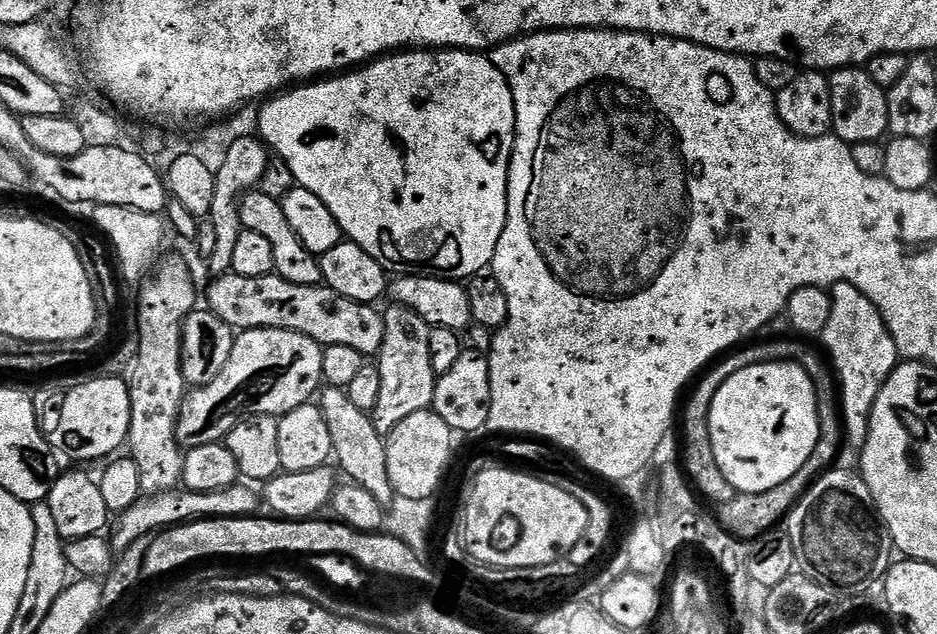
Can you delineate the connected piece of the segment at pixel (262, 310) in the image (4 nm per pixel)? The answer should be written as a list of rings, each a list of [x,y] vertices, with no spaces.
[[[229,272],[217,276],[208,288],[207,307],[233,330],[277,328],[306,334],[322,346],[351,346],[365,358],[379,357],[384,341],[384,317],[372,304],[359,304],[324,284],[298,286],[275,274],[240,276]]]

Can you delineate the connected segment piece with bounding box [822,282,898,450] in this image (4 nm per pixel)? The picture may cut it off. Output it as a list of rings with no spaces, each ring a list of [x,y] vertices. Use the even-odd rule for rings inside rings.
[[[845,282],[831,285],[830,291],[832,309],[822,339],[828,347],[831,367],[838,377],[846,440],[853,444],[853,449],[859,450],[864,447],[868,437],[868,419],[878,398],[878,390],[882,390],[886,378],[890,378],[890,374],[896,369],[898,353],[882,314],[874,306],[874,302],[870,302],[870,298],[862,294],[862,290]]]

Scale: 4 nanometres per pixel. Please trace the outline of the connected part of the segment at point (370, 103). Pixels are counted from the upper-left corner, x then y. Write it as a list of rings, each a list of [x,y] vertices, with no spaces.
[[[465,48],[397,50],[343,74],[332,74],[315,82],[289,87],[273,95],[264,106],[260,112],[259,139],[279,159],[284,160],[286,166],[290,166],[299,187],[318,194],[318,198],[322,198],[322,202],[330,206],[330,214],[338,218],[338,226],[344,231],[345,237],[366,250],[366,254],[383,264],[389,273],[440,276],[443,280],[464,282],[481,275],[491,265],[494,250],[498,250],[498,238],[502,238],[502,230],[508,217],[508,167],[516,141],[514,94],[502,70],[494,66],[491,55],[468,52]]]

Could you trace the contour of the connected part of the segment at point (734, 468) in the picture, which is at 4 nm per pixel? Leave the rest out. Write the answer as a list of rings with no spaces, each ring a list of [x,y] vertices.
[[[791,362],[755,364],[746,370],[738,370],[738,374],[731,376],[726,386],[714,394],[708,425],[714,458],[718,458],[718,466],[733,490],[740,494],[774,490],[774,486],[782,486],[782,482],[794,478],[794,474],[806,466],[806,458],[814,454],[814,446],[820,437],[820,403],[816,401],[816,385],[802,365]]]

